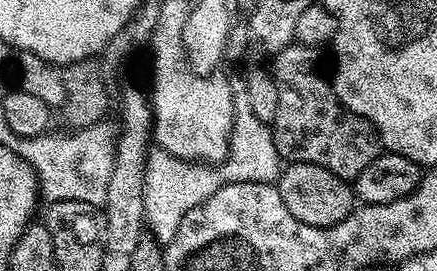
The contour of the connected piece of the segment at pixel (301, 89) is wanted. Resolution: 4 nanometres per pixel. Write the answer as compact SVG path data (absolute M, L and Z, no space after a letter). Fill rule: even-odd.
M294 42L272 57L271 71L275 86L279 86L279 106L271 125L273 141L282 161L323 166L323 170L331 170L331 174L352 182L359 174L363 174L363 169L370 162L375 162L375 158L381 155L383 145L369 121L341 105L333 92L332 83L321 73L321 55L322 49Z

